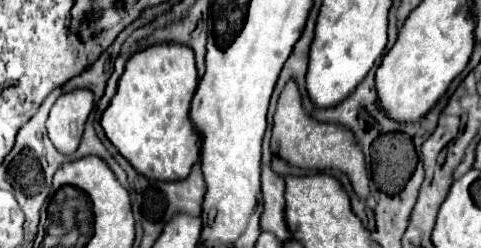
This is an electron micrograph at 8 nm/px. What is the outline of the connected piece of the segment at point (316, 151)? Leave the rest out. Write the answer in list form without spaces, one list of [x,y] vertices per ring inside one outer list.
[[[288,80],[280,98],[278,98],[278,108],[274,112],[274,128],[272,128],[272,150],[282,156],[286,162],[300,166],[300,168],[316,168],[316,170],[326,170],[326,168],[336,168],[346,172],[350,178],[356,194],[360,198],[368,196],[368,184],[370,184],[370,174],[366,168],[364,152],[350,128],[342,128],[342,124],[332,124],[332,122],[318,122],[312,120],[304,108],[302,108],[302,96],[294,80]]]

